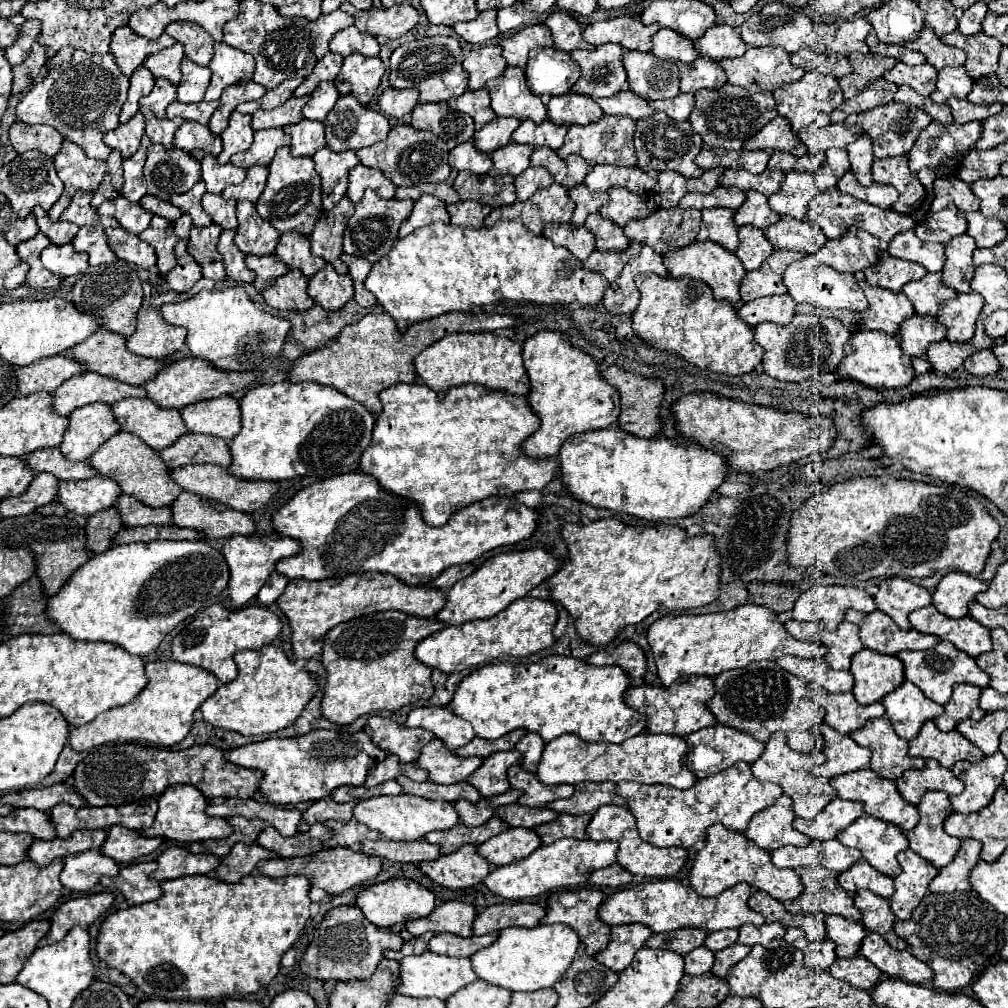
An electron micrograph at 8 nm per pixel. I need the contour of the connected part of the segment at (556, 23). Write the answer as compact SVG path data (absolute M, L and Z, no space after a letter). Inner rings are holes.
M556 10L548 16L546 26L552 30L552 38L554 38L554 46L558 50L564 52L572 52L576 48L584 48L584 50L592 50L594 46L584 42L582 38L582 28L578 24L578 20L562 10Z

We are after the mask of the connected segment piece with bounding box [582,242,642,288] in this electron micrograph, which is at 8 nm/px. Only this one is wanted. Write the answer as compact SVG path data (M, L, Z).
M630 242L624 252L596 252L596 250L594 250L594 252L588 256L588 260L584 260L582 264L584 264L584 268L590 268L590 270L594 270L594 272L604 274L604 278L610 282L610 286L612 286L612 288L618 288L616 280L618 280L622 268L624 268L624 264L626 264L632 256L636 256L636 252L640 252L640 248L642 248L640 242Z

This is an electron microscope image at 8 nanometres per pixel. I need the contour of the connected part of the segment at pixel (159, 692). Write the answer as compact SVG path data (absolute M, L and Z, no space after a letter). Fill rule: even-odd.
M176 660L150 662L146 664L146 674L150 678L148 686L130 704L110 708L86 726L76 726L70 732L70 746L76 752L90 750L104 742L138 742L170 748L188 736L194 722L194 712L218 690L218 680L214 674L198 666L180 664Z

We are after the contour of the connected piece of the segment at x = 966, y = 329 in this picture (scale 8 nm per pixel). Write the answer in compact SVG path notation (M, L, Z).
M978 292L958 294L954 300L942 304L938 318L948 328L948 340L968 342L974 336L974 324L984 306L984 298Z

